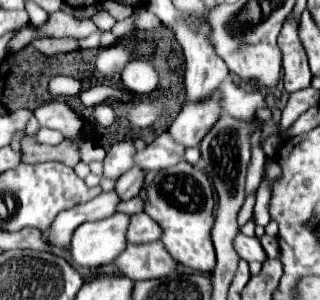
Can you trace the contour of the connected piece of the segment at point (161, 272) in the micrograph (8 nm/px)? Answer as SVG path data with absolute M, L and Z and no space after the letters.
M163 242L127 244L127 250L123 250L113 264L131 280L151 280L169 276L179 266L177 262L173 262Z

